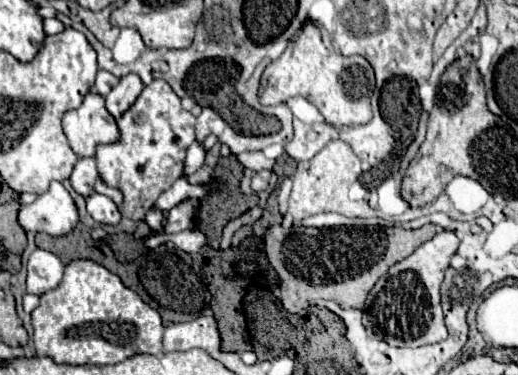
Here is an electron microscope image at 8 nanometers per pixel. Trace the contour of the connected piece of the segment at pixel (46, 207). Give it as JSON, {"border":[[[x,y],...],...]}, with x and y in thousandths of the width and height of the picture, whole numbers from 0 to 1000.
{"border":[[[102,483],[98,504],[71,525],[68,541],[41,552],[37,595],[48,616],[122,632],[153,595],[153,563],[133,509],[114,483]]]}

